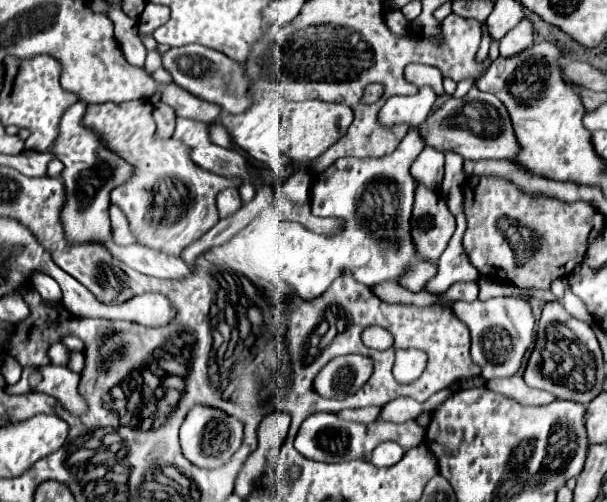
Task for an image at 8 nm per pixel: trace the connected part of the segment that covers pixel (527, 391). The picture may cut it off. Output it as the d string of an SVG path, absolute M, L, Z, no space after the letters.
M514 375L508 379L492 379L488 383L488 387L500 395L512 397L514 401L522 403L522 405L548 405L552 401L556 401L556 397L548 391L540 391L540 389L532 389L524 383L522 375Z

